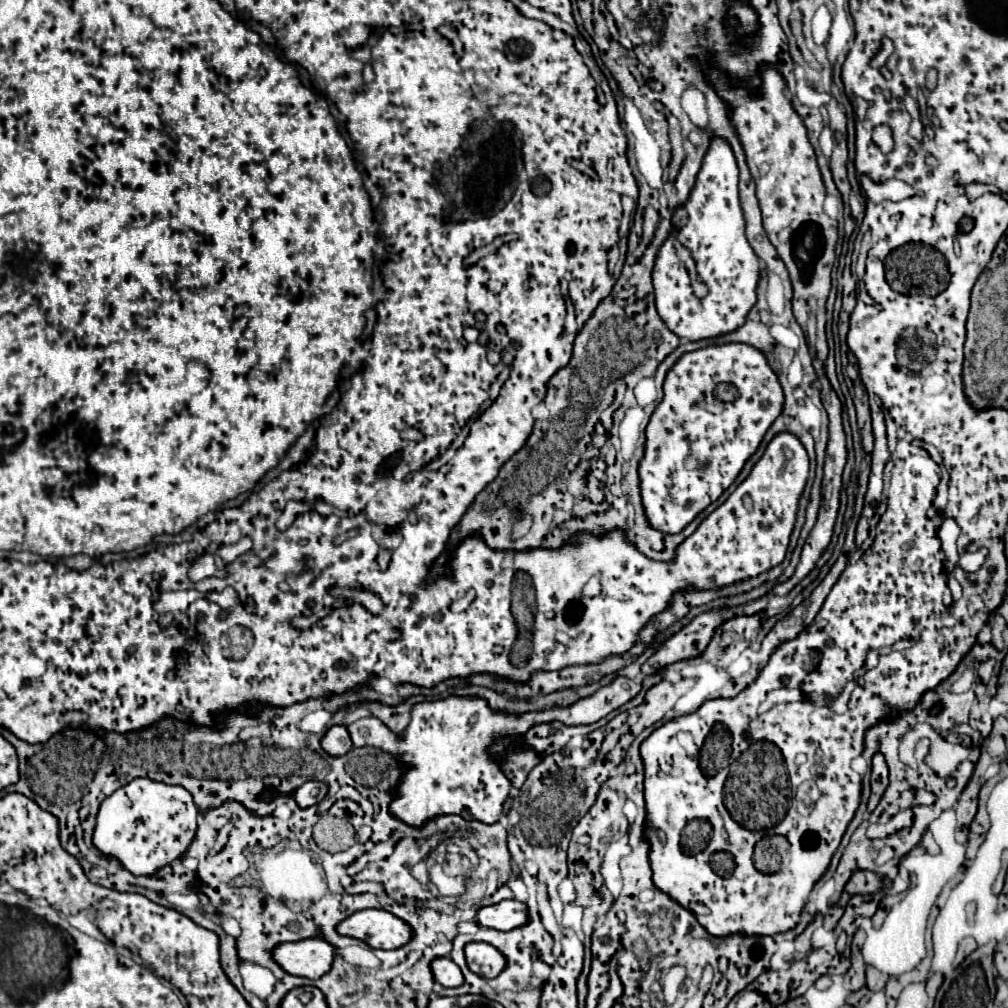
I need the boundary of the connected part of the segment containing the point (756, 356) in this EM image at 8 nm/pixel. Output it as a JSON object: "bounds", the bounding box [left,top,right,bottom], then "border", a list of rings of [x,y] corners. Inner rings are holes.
{"bounds":[638,344,784,534],"border":[[[748,344],[710,346],[710,348],[700,348],[696,352],[684,354],[674,364],[674,368],[666,374],[664,398],[656,406],[646,426],[646,450],[644,450],[644,458],[640,460],[638,474],[640,474],[640,488],[642,488],[642,504],[644,504],[648,522],[660,532],[676,534],[688,522],[692,522],[698,512],[702,512],[708,504],[718,500],[720,494],[736,480],[744,462],[756,452],[766,430],[782,412],[782,402],[784,402],[784,394],[776,374],[768,366],[764,354]],[[720,382],[734,384],[740,392],[738,400],[734,402],[716,400],[712,392]],[[690,454],[696,456],[700,466],[686,468],[686,458]]]}

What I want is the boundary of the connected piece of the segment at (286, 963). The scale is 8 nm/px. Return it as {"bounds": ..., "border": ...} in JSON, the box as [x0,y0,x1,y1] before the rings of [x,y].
{"bounds":[272,938,334,978],"border":[[[308,938],[300,942],[284,942],[272,950],[276,964],[292,974],[304,978],[324,976],[334,960],[334,948],[322,938]]]}

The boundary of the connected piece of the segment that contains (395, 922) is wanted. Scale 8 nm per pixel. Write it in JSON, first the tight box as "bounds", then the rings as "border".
{"bounds":[336,910,412,948],"border":[[[360,910],[336,926],[340,936],[350,936],[366,942],[370,948],[400,948],[410,936],[412,928],[386,910]]]}

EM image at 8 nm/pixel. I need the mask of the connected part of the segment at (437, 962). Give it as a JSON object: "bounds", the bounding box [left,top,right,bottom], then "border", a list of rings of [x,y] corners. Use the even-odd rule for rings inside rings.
{"bounds":[432,958,464,986],"border":[[[434,958],[432,960],[432,976],[434,982],[442,984],[442,986],[462,986],[464,976],[460,972],[460,968],[450,960],[450,958]]]}

